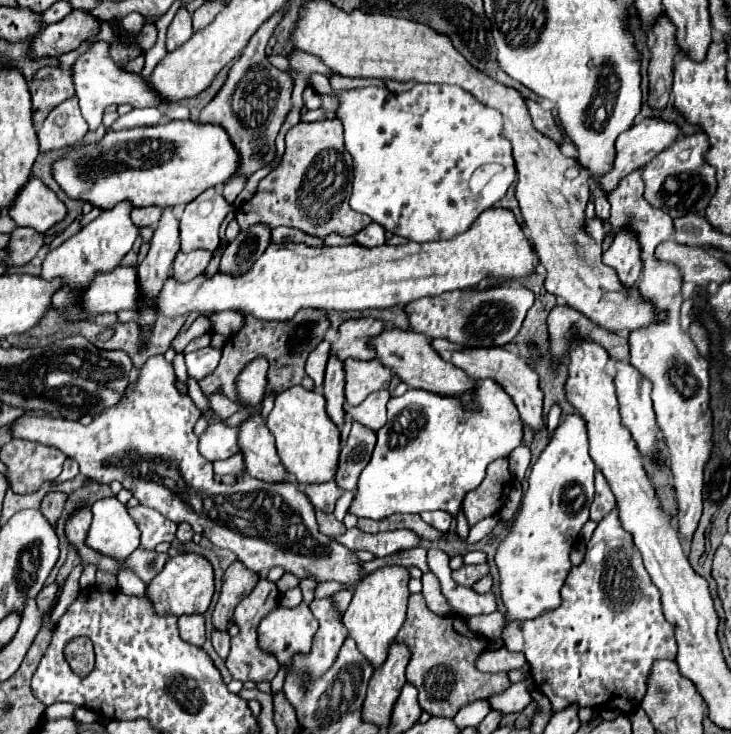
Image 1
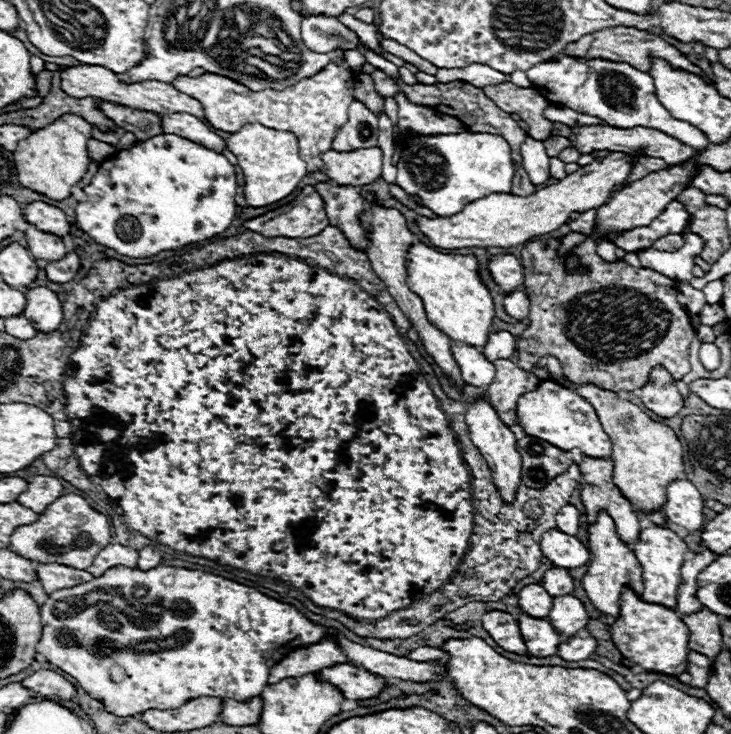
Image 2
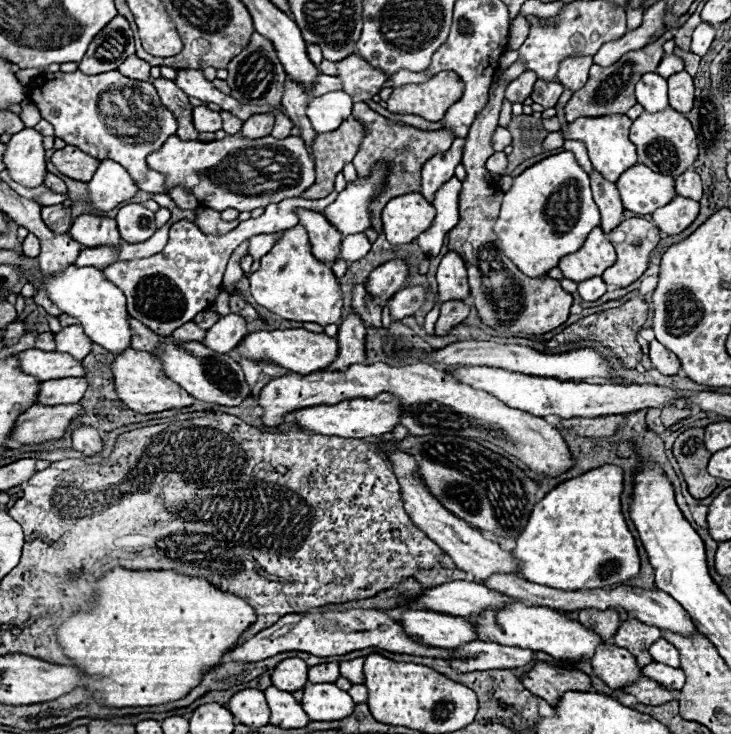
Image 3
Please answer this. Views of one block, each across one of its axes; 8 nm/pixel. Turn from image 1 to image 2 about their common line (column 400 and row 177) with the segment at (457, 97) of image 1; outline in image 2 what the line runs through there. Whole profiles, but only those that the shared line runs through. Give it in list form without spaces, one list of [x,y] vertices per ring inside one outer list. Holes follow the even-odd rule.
[[[160,134],[136,142],[128,150],[120,150],[100,164],[92,182],[84,188],[88,196],[96,196],[98,200],[94,204],[78,204],[76,220],[94,242],[128,258],[148,258],[164,250],[180,250],[186,244],[202,242],[224,232],[236,216],[236,188],[236,172],[226,156],[182,136]]]

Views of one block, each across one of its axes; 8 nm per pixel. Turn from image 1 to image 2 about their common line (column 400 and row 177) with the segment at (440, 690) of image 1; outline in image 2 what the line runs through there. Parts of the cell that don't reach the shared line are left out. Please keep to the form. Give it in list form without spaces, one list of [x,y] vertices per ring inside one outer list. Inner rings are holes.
[[[636,158],[634,160],[634,168],[632,168],[632,172],[630,172],[630,176],[628,176],[626,182],[632,184],[634,180],[640,180],[640,178],[652,174],[652,172],[666,170],[666,168],[668,168],[668,164],[662,162],[660,158]]]

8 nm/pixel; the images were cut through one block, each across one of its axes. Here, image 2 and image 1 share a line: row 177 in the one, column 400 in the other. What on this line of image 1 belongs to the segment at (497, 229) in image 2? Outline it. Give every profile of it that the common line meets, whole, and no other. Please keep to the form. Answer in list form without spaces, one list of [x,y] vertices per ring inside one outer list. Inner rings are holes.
[[[384,566],[378,568],[372,574],[366,574],[360,584],[356,584],[354,598],[342,618],[344,626],[348,628],[350,638],[356,642],[360,654],[378,670],[386,658],[388,648],[394,642],[398,630],[402,628],[406,620],[406,600],[410,596],[408,592],[408,572],[404,566]]]

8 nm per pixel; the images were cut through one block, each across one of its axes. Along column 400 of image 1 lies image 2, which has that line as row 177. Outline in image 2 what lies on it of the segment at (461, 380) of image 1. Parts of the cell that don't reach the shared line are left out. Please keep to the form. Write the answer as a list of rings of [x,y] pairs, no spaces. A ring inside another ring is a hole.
[[[362,148],[354,152],[330,150],[322,154],[326,176],[336,184],[346,186],[366,186],[380,178],[382,174],[382,150]]]

